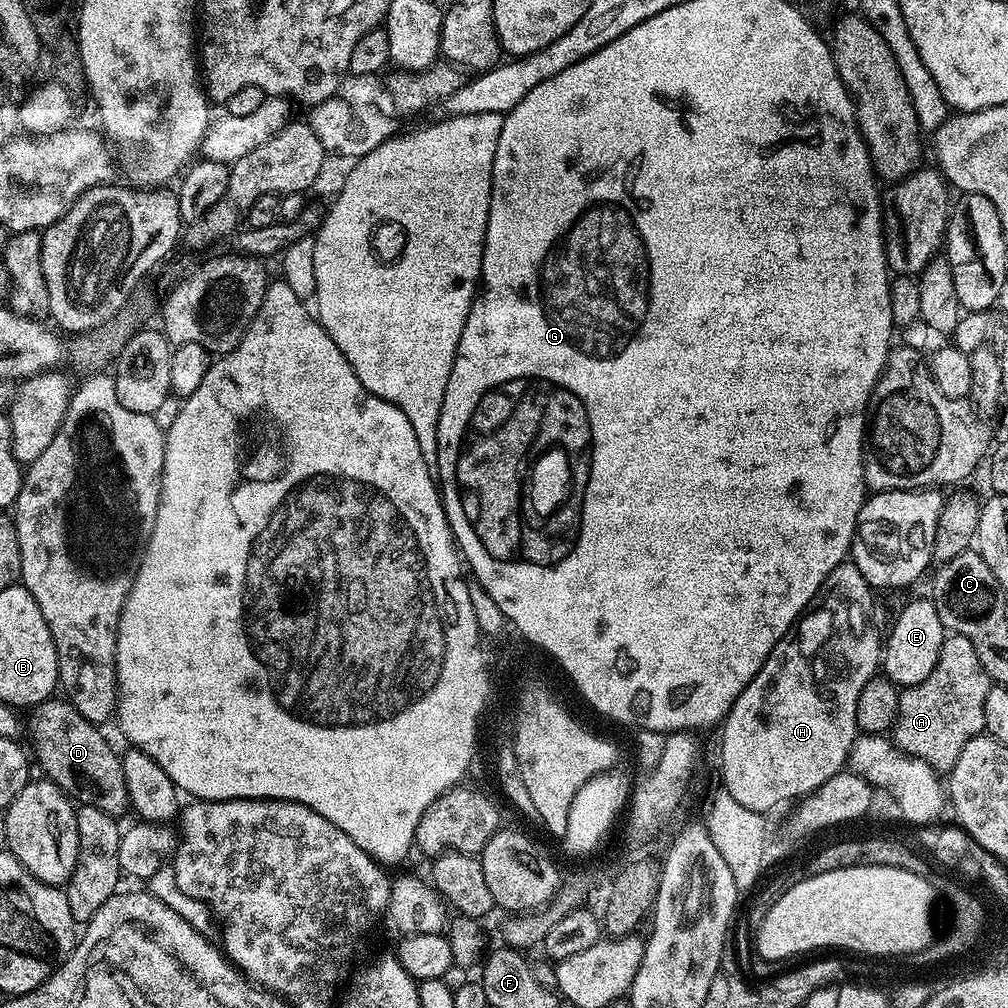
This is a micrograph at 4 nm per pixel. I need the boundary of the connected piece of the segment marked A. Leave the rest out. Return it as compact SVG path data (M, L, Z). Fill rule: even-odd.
M945 635L932 673L913 688L905 688L899 693L891 739L900 751L913 760L924 760L937 774L951 772L954 762L958 762L958 754L962 754L962 746L984 732L986 694L992 686L970 639Z

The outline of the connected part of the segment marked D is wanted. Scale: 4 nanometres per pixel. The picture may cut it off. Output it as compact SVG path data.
M67 699L44 700L26 716L26 736L32 739L36 760L45 777L58 785L77 805L98 806L106 814L120 818L129 811L128 791L122 774L122 759L108 745L101 729L92 724Z

